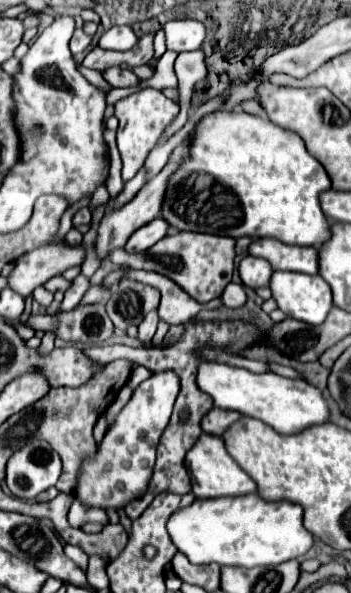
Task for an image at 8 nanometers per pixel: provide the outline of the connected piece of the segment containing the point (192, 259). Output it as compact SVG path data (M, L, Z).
M178 232L172 236L162 238L146 252L128 254L124 248L118 248L110 254L110 260L114 264L128 264L130 268L142 268L152 270L168 276L178 286L182 286L194 300L198 302L210 302L214 298L220 298L228 282L232 280L234 272L234 246L236 240L228 236L214 236L214 234L200 234L200 232Z

